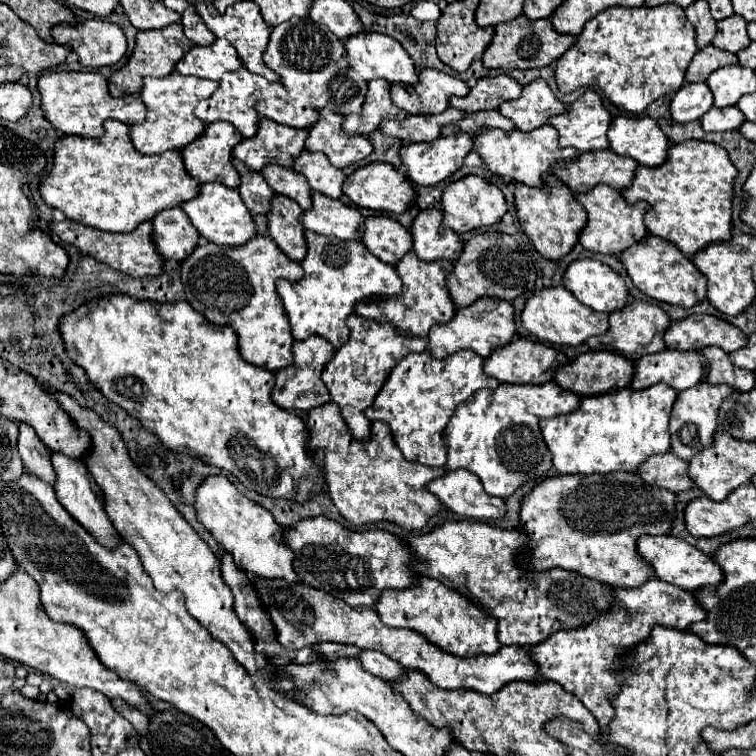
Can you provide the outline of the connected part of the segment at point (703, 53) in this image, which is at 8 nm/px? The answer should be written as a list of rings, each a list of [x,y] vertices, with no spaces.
[[[707,45],[703,49],[699,49],[695,53],[695,57],[691,59],[691,65],[685,71],[685,81],[687,83],[699,83],[699,81],[707,81],[707,77],[719,69],[719,67],[727,67],[727,65],[735,65],[737,63],[737,55],[717,49],[713,45]]]

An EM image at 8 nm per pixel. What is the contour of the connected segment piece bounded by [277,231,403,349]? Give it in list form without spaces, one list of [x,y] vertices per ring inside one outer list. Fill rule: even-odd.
[[[307,231],[305,237],[309,243],[309,253],[301,261],[305,277],[299,283],[279,279],[277,291],[289,317],[293,339],[299,341],[309,335],[319,335],[339,349],[349,339],[345,321],[355,313],[355,305],[365,299],[397,297],[403,285],[395,267],[371,255],[361,241],[335,241],[333,237],[319,237],[311,231]]]

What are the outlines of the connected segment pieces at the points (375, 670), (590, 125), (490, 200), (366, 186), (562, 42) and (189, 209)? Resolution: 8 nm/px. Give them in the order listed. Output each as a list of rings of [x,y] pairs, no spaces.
[[[363,651],[359,655],[359,661],[363,661],[363,667],[373,673],[375,677],[381,677],[385,681],[397,681],[397,679],[403,679],[405,677],[405,667],[399,663],[399,661],[393,661],[389,659],[387,655],[379,653],[379,651]]]
[[[587,91],[567,113],[551,117],[549,123],[557,129],[561,147],[575,147],[579,153],[587,153],[609,149],[607,129],[611,121],[613,117],[603,107],[601,97],[595,91]]]
[[[467,175],[455,183],[449,183],[443,193],[441,203],[443,203],[445,225],[457,233],[465,233],[465,231],[481,229],[481,227],[491,227],[491,225],[499,223],[503,219],[503,215],[507,213],[507,203],[505,203],[501,189],[477,175]]]
[[[371,163],[357,169],[347,177],[343,191],[357,207],[383,211],[383,213],[403,213],[411,207],[415,199],[415,185],[399,169],[395,169],[389,163]]]
[[[519,15],[513,21],[507,21],[495,27],[493,41],[485,49],[481,61],[487,69],[503,69],[503,71],[513,71],[513,69],[525,71],[525,69],[535,69],[535,67],[541,69],[557,61],[573,43],[575,43],[575,37],[557,33],[549,19],[531,21],[525,15]]]
[[[207,183],[201,187],[199,197],[195,197],[195,201],[191,203],[187,201],[187,205],[181,205],[181,209],[189,215],[191,223],[201,233],[201,237],[215,245],[245,245],[257,235],[255,221],[245,203],[241,201],[237,189],[229,189],[219,183]]]

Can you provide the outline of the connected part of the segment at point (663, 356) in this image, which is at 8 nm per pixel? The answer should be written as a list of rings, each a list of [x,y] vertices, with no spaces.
[[[663,349],[659,353],[643,355],[635,363],[633,389],[647,389],[655,383],[667,383],[677,391],[695,387],[707,375],[707,359],[701,353],[681,353]]]

